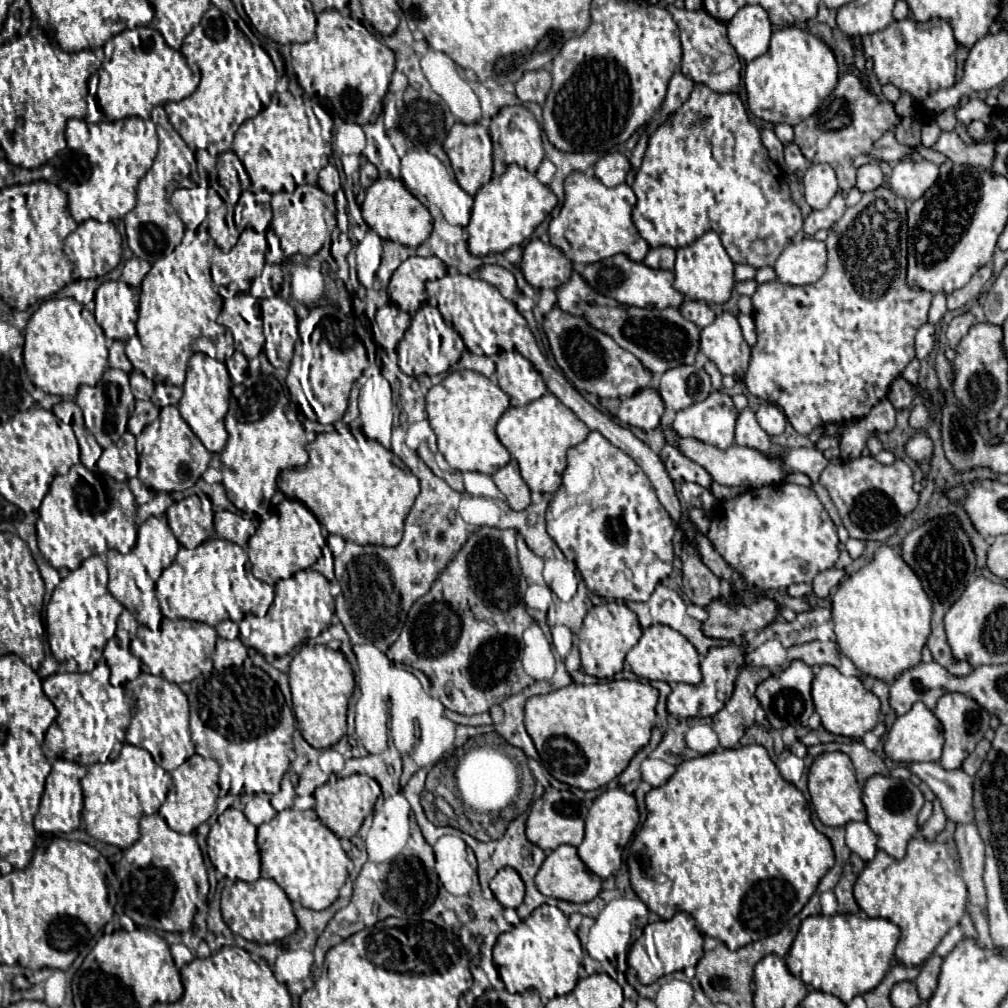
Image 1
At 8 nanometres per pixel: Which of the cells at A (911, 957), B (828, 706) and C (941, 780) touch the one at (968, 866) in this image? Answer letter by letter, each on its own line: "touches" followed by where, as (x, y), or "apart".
A: touches (961, 869)
B: apart
C: touches (964, 822)

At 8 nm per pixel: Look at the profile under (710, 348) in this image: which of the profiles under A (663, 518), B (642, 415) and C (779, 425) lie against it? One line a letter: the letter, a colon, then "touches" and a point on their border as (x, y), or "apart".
A: apart
B: apart
C: apart

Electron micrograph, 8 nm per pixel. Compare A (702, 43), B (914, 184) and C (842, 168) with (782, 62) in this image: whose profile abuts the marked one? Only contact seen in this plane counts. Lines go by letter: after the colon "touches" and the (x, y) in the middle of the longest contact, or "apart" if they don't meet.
A: touches (741, 82)
B: apart
C: touches (822, 101)

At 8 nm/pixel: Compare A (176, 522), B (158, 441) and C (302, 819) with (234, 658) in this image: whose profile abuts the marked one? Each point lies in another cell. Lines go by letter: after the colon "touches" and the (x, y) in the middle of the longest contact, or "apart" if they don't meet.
A: apart
B: apart
C: apart

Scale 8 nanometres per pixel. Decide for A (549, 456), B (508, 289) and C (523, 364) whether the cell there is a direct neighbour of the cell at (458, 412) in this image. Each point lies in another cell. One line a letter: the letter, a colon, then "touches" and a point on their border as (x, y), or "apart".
A: touches (498, 436)
B: apart
C: touches (503, 391)

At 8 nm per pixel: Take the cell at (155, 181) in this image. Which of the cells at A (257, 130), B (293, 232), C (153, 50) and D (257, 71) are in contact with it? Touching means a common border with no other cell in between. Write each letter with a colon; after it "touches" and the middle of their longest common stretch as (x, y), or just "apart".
A: apart
B: apart
C: touches (154, 107)
D: touches (176, 130)

